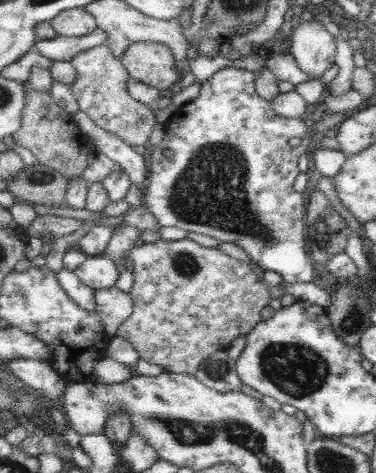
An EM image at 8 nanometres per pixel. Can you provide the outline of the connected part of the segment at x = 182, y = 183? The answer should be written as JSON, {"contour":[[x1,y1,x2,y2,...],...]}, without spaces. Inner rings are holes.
{"contour":[[234,67,222,69,218,71,218,73,214,73,206,83,201,84,201,92,196,99,176,109,175,113,164,125,165,133,163,139,150,150,151,168,149,170,147,185,143,188,144,196,142,201,148,206,150,213,154,215,154,219,156,219,156,223,158,223,160,227,179,227,186,232,191,231,194,233,201,233,202,235,209,235,219,242,225,241,228,243,235,243,242,247,242,249,245,249,258,266,264,270,279,273,285,282,308,283,314,279,316,261,312,261,312,256,308,257,308,249,306,249,306,230,308,228,307,215,304,215,304,211,307,211,307,209,304,209,304,207,307,207,306,201,304,201,304,197,302,197,300,193,296,195,294,183,296,183,296,177,300,175,298,159,300,159,300,155,306,153,308,147,310,147,310,133,308,133,308,129,306,129,307,122,304,121,304,119,282,117,281,114,273,108,271,100,263,98,261,94,257,92,254,75,255,73,246,71,246,69,235,69],[294,137,299,137,302,141,302,145,290,145,290,139,294,139],[164,149,173,151,172,158,168,158,164,155]]}

